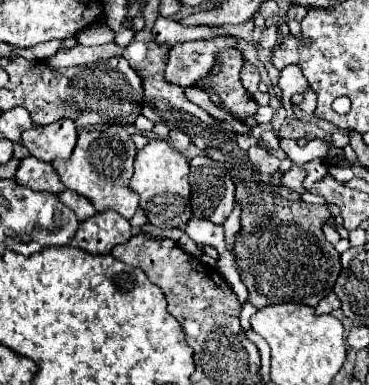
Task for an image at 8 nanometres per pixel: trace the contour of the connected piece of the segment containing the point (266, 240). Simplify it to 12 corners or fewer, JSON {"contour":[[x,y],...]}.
{"contour":[[276,199],[234,247],[256,307],[316,307],[342,271],[326,205]]}

